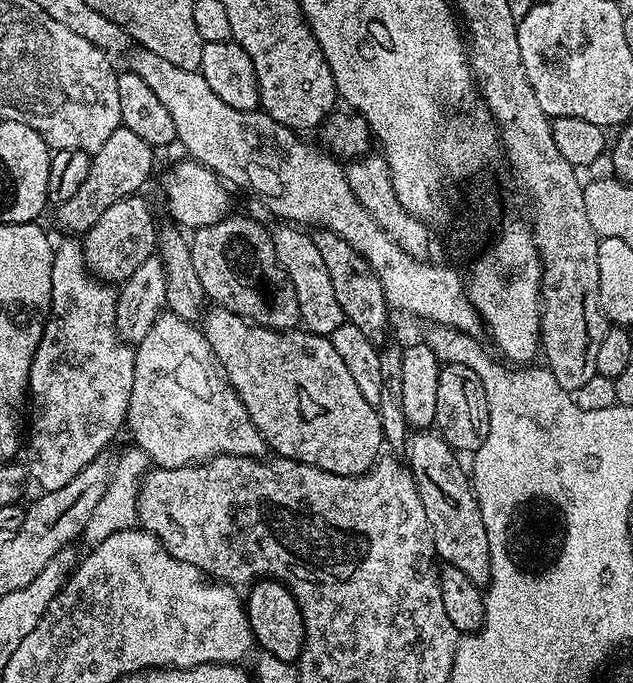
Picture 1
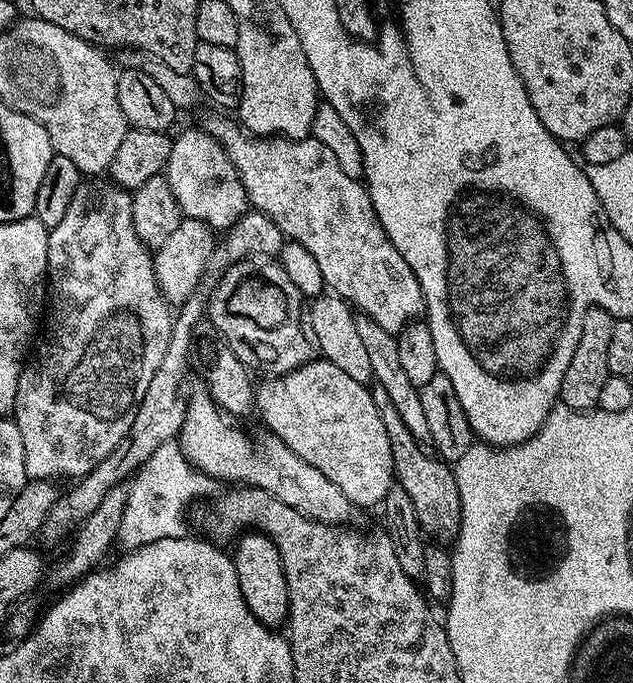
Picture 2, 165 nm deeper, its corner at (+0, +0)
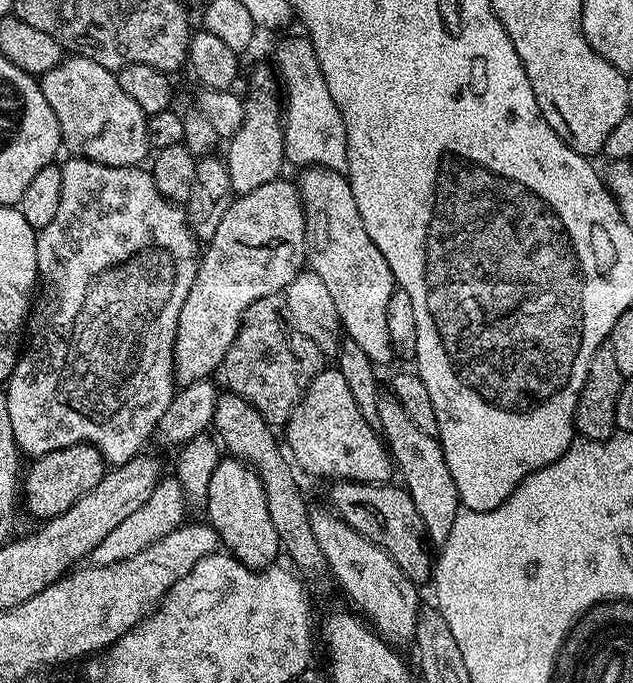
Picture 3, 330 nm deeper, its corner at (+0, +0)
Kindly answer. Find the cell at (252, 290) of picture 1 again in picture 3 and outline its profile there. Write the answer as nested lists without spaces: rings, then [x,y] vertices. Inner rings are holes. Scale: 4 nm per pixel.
[[[277,294],[258,298],[258,302],[254,302],[254,306],[246,310],[238,334],[224,359],[222,373],[224,372],[224,380],[228,383],[227,391],[250,402],[254,410],[258,410],[258,414],[262,414],[262,418],[270,426],[284,426],[287,425],[290,414],[296,409],[296,403],[304,397],[304,391],[308,389],[312,379],[322,370],[320,360],[322,361],[322,353],[318,346],[314,346],[310,338],[296,332],[292,321],[286,315],[283,295]]]

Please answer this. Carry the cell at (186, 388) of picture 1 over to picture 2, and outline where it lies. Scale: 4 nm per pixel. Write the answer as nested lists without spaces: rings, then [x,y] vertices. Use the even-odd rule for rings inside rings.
[[[199,391],[194,393],[193,396],[187,397],[184,421],[180,426],[178,435],[182,454],[186,454],[186,458],[191,462],[192,467],[211,476],[217,482],[232,480],[228,482],[236,486],[251,486],[266,490],[270,494],[274,494],[274,498],[278,498],[278,502],[286,502],[286,506],[298,510],[300,514],[318,521],[319,524],[344,526],[351,521],[348,519],[351,518],[352,512],[354,513],[354,505],[350,502],[350,498],[346,498],[346,494],[342,494],[342,490],[338,490],[338,486],[334,486],[334,482],[330,482],[330,478],[326,478],[326,474],[314,470],[314,466],[310,466],[310,462],[302,462],[302,458],[298,458],[298,454],[294,454],[294,450],[290,450],[290,446],[286,446],[286,442],[282,442],[282,438],[264,434],[261,440],[251,440],[236,425],[239,423],[212,401],[207,391]]]

